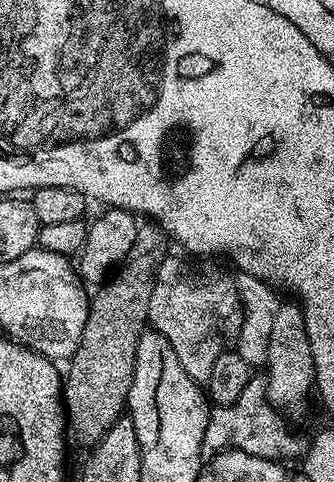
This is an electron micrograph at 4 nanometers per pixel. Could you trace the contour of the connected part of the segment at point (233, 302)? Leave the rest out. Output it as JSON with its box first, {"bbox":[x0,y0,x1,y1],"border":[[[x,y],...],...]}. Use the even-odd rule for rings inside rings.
{"bbox":[148,255,242,382],"border":[[[167,255],[165,262],[159,266],[152,286],[152,302],[148,302],[148,324],[153,331],[168,340],[172,350],[176,350],[176,358],[180,358],[184,374],[196,381],[206,382],[216,360],[238,339],[238,331],[242,329],[242,297],[238,294],[237,283],[233,279],[229,280],[220,269],[213,268],[210,262],[182,256]]]}

